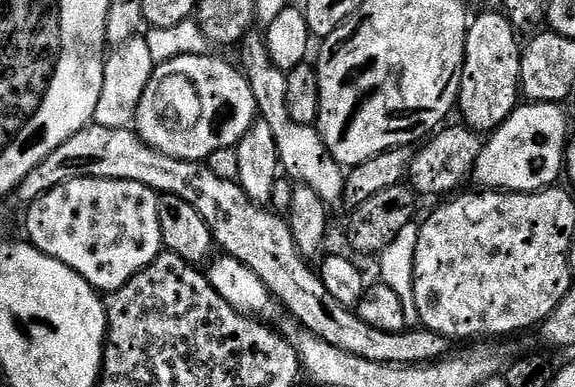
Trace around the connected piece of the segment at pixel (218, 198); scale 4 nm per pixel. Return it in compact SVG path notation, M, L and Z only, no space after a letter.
M90 123L81 129L71 139L67 139L55 151L49 155L37 167L22 178L17 186L16 196L21 196L25 203L38 201L47 191L59 187L64 181L79 179L80 177L94 177L95 179L115 179L116 181L130 181L131 183L143 183L148 189L164 195L169 189L177 189L177 197L181 197L186 206L199 214L206 223L211 233L212 242L226 256L239 259L245 266L255 271L259 279L273 294L274 298L285 300L285 305L290 314L300 321L301 326L311 331L319 339L331 343L331 347L339 347L351 355L359 355L359 359L371 359L371 363L399 363L400 365L428 365L431 361L440 361L450 352L450 338L444 337L424 327L406 328L400 333L383 331L371 327L362 317L358 317L352 308L346 307L339 299L335 299L324 289L318 274L313 269L309 270L304 258L299 254L290 224L267 211L268 208L254 203L246 195L237 181L223 180L209 169L208 164L197 161L180 161L174 157L168 157L153 149L132 128L116 129L115 127L103 127Z

